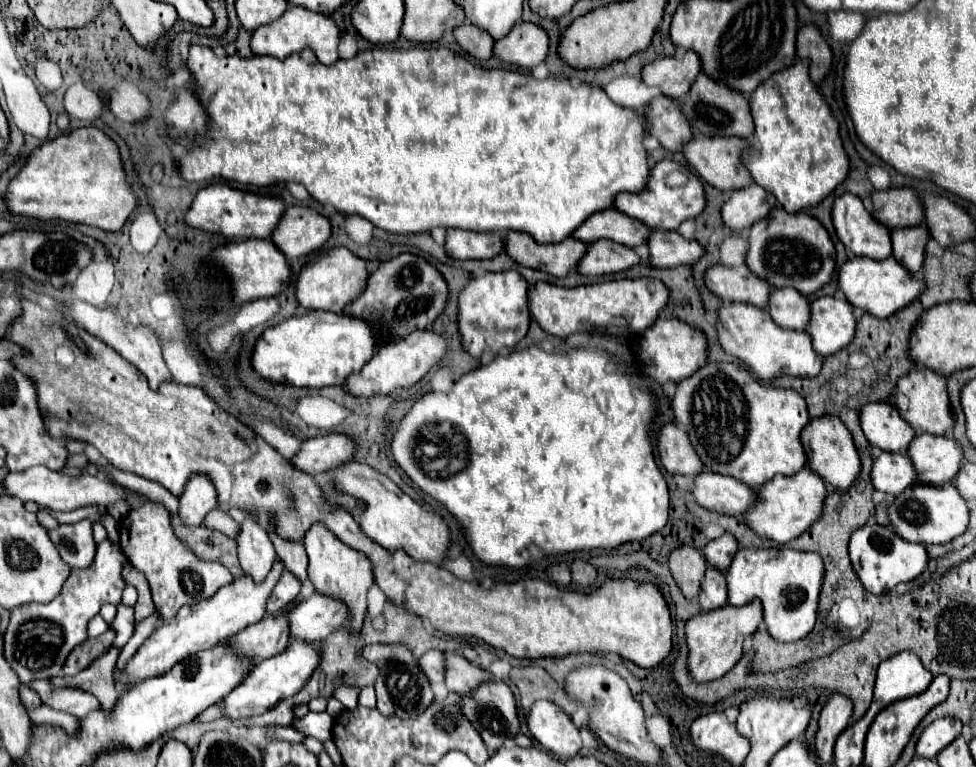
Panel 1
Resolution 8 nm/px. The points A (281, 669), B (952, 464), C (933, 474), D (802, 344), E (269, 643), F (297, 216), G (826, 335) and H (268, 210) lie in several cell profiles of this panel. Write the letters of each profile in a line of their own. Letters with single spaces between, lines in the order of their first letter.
A
B C
D
E
F
G
H

